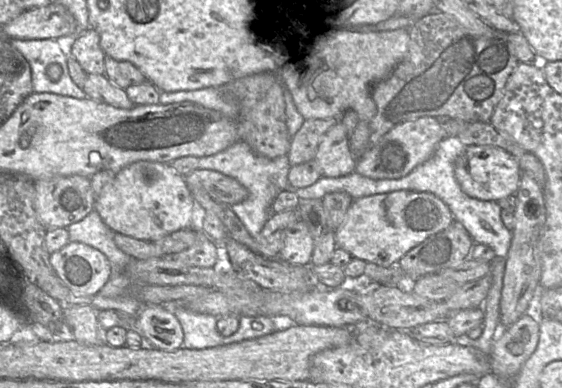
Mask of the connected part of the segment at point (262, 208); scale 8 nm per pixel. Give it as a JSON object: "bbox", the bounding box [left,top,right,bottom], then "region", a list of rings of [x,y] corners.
{"bbox":[198,140,290,239],"region":[[[237,140],[221,152],[200,157],[198,169],[208,169],[223,173],[234,178],[247,189],[247,198],[240,203],[232,205],[231,209],[243,223],[249,234],[256,239],[272,214],[271,207],[275,197],[282,190],[288,188],[290,166],[287,155],[269,159],[255,153],[246,142]]]}

